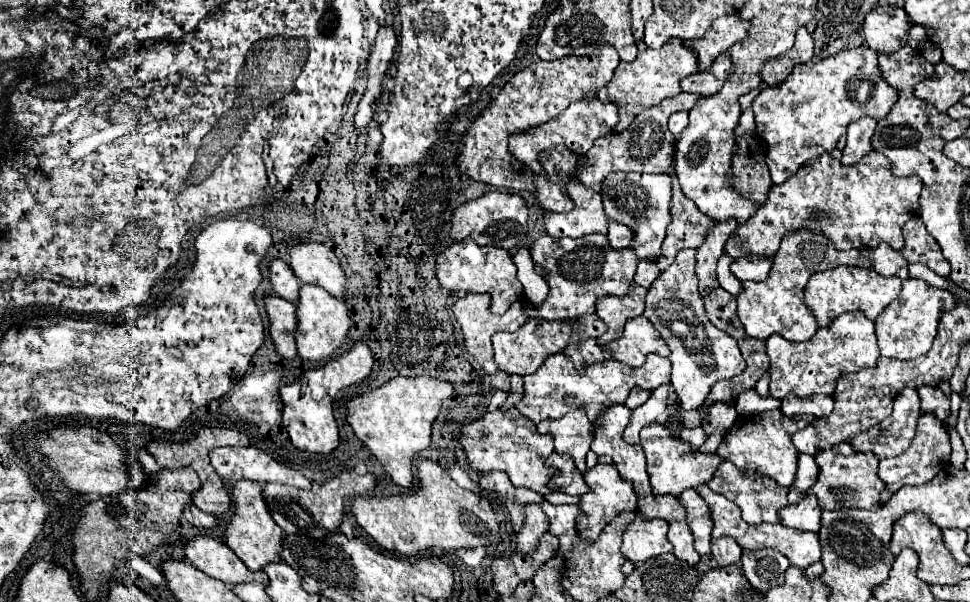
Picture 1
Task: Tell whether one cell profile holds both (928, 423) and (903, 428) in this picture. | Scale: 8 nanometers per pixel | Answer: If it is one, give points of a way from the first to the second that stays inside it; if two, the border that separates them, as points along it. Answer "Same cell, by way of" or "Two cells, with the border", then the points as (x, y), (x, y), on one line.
Two cells, with the border (878, 460), (896, 457), (909, 448), (922, 413)

